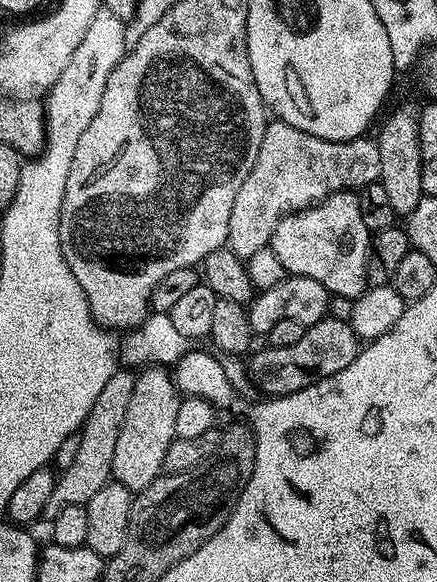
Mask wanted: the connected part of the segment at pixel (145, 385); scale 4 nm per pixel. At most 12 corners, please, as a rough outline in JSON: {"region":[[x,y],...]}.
{"region":[[164,367],[136,373],[111,462],[130,492],[158,483],[183,399]]}

